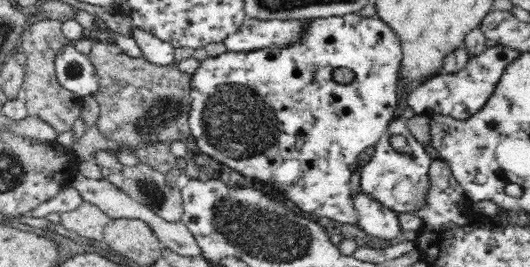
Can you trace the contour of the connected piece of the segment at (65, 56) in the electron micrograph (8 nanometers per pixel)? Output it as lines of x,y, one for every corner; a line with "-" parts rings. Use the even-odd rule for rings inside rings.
72,44
65,45
56,55
54,65
63,88
82,97
96,95
99,81
89,56
83,56

